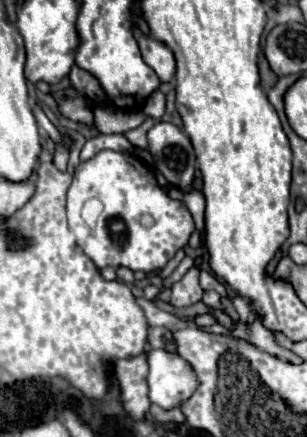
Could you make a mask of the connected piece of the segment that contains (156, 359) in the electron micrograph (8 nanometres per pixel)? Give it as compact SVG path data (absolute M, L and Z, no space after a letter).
M150 350L150 402L164 410L182 406L198 388L198 378L192 366L178 354L168 350Z

